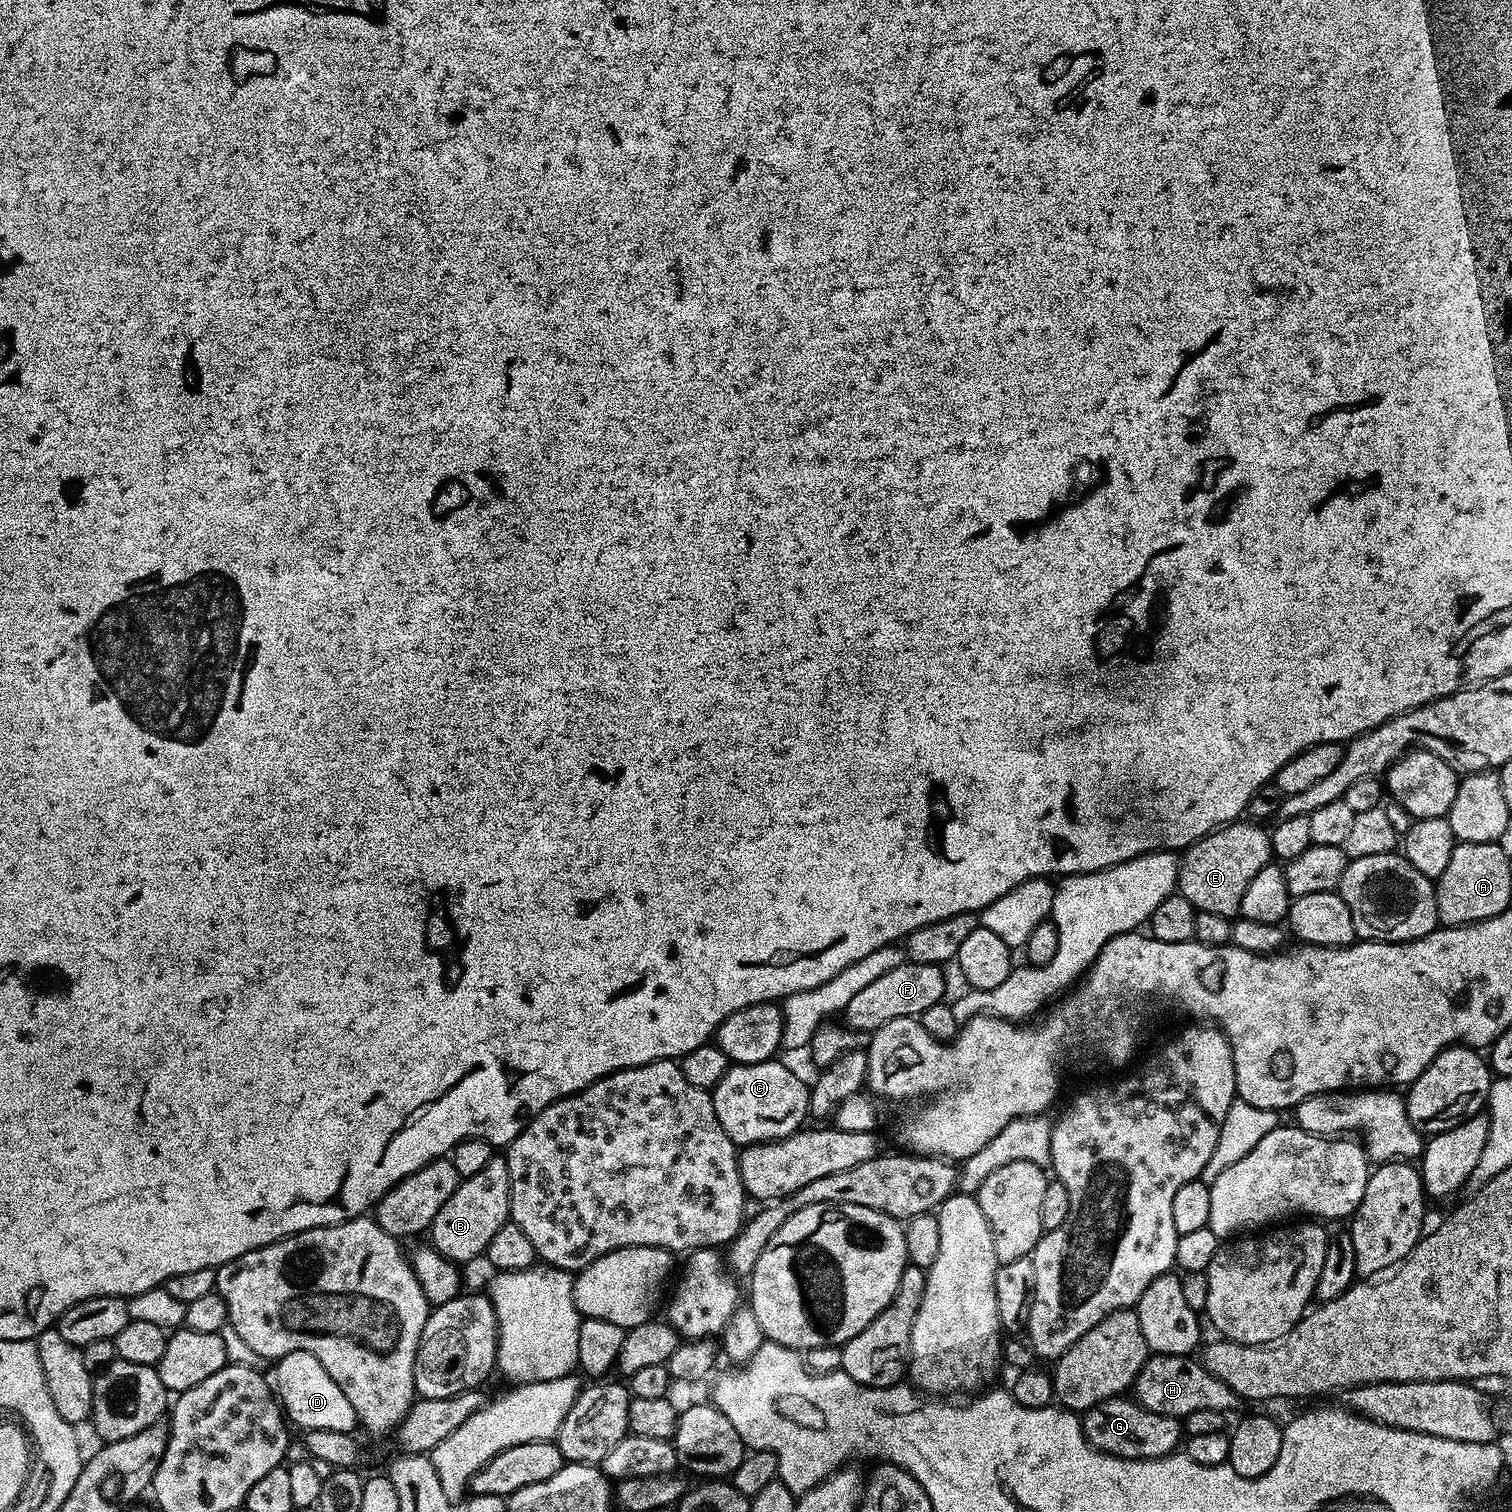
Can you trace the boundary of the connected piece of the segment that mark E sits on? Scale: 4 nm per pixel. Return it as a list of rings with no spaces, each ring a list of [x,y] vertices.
[[[1233,822],[1225,824],[1214,832],[1208,833],[1200,840],[1195,840],[1183,849],[1180,861],[1180,882],[1178,885],[1179,895],[1185,896],[1196,908],[1197,912],[1209,912],[1210,914],[1222,914],[1229,918],[1235,917],[1242,906],[1242,894],[1246,894],[1246,886],[1250,886],[1250,878],[1262,870],[1273,859],[1272,837],[1267,831],[1264,832],[1259,823]]]

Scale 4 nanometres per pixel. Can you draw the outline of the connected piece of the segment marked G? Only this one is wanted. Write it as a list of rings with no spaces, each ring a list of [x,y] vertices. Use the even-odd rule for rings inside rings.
[[[1132,1398],[1104,1400],[1087,1408],[1082,1414],[1082,1427],[1088,1443],[1097,1452],[1121,1456],[1124,1460],[1160,1460],[1173,1455],[1182,1444],[1182,1424],[1177,1417],[1154,1414],[1154,1410],[1146,1410]]]

